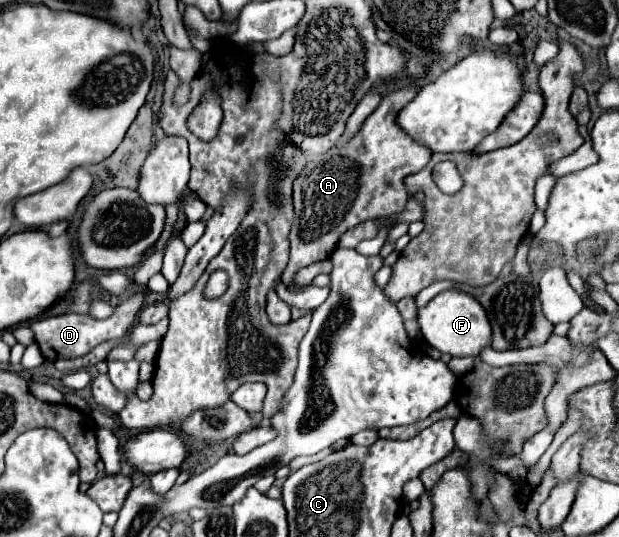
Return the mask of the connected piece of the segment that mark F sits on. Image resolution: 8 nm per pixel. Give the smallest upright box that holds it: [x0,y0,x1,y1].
[417,289,491,357]

